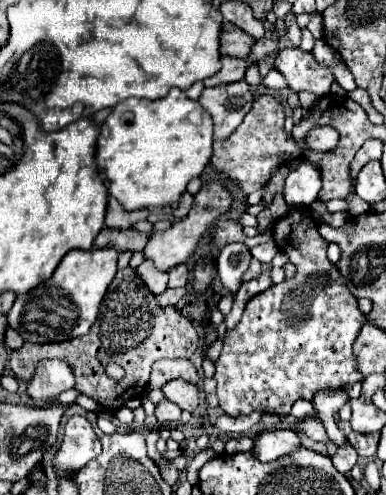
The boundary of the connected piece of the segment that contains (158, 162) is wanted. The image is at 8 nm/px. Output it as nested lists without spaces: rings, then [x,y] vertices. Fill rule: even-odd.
[[[176,87],[156,101],[132,97],[118,103],[102,125],[96,149],[100,177],[104,179],[108,193],[116,197],[126,211],[162,207],[180,201],[188,181],[202,175],[210,157],[210,113]],[[128,112],[133,116],[130,123],[122,119]]]

